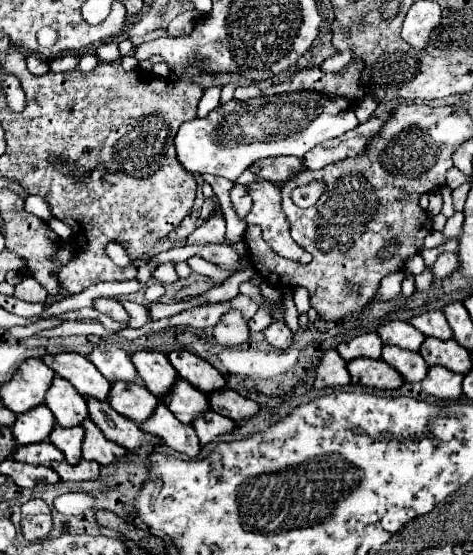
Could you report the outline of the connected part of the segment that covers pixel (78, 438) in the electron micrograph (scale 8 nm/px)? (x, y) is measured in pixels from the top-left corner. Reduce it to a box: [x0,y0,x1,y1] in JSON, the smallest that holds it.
[49,425,85,465]

